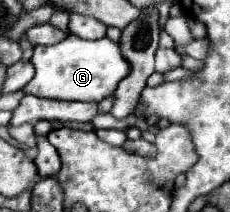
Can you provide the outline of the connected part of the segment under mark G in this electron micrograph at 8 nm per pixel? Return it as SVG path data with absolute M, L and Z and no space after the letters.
M67 34L65 40L51 46L35 46L31 64L35 68L35 76L23 88L23 92L65 102L101 102L101 98L111 96L117 90L117 84L131 72L119 44L111 42L109 38L83 40L75 34Z

